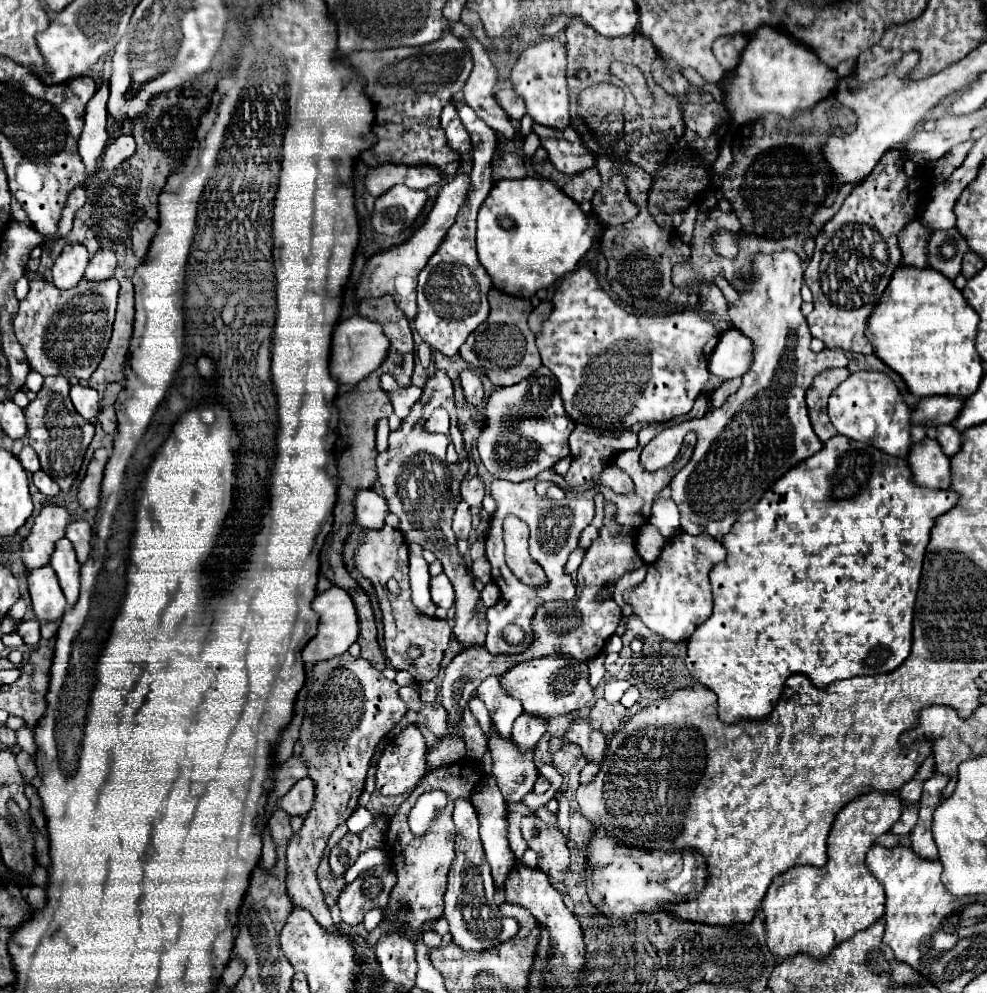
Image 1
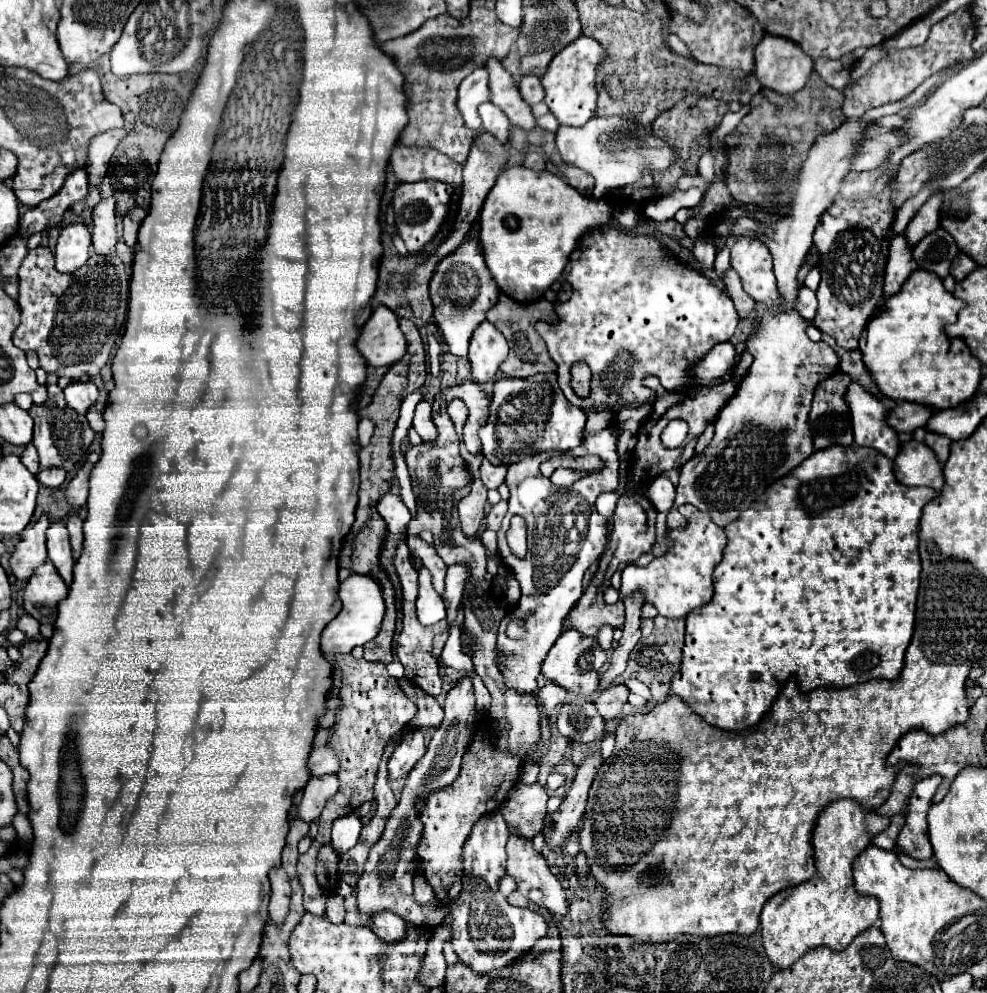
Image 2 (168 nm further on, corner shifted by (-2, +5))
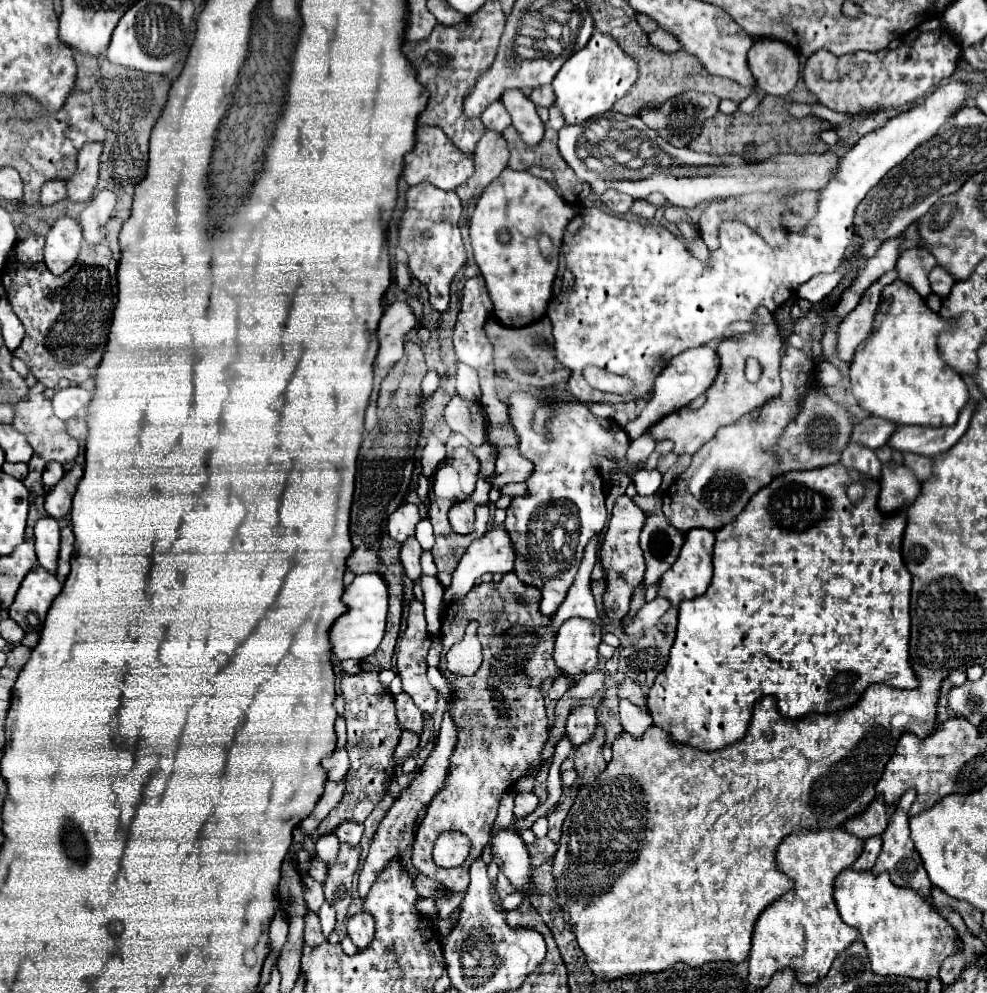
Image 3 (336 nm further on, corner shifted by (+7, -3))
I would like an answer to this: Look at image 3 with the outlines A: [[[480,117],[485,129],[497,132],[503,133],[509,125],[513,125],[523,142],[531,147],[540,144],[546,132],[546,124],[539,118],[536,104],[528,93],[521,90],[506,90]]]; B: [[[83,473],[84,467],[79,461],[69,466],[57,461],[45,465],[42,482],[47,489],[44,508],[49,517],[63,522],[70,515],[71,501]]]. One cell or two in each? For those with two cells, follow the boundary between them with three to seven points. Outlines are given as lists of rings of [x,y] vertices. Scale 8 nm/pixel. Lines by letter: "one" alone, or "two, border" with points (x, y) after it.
A: two, border (500, 98), (510, 116), (512, 124)
B: two, border (67, 466), (60, 480), (47, 490)

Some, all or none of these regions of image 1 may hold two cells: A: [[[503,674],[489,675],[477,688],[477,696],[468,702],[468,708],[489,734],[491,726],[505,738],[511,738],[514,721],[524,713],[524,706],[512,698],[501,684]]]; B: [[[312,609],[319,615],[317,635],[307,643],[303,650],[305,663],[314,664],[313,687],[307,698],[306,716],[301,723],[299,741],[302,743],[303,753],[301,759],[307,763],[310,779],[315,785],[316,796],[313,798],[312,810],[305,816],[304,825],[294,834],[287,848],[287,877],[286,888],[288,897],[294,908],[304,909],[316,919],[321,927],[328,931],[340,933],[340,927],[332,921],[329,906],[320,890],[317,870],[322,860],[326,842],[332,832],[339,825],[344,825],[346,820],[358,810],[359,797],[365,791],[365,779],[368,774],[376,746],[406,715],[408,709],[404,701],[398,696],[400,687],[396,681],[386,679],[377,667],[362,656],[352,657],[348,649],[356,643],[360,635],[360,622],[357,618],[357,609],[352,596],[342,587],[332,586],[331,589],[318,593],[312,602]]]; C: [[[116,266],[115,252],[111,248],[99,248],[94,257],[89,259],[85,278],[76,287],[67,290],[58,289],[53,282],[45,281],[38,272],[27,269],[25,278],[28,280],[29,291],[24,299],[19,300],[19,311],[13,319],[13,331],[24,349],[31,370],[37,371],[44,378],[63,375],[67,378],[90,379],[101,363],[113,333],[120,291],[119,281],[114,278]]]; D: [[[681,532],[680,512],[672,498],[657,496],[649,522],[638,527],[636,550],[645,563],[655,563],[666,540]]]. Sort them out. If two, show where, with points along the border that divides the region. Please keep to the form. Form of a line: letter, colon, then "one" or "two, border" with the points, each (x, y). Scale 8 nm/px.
A: two, border (476, 697), (487, 708), (492, 725)
B: two, border (347, 652), (317, 661), (314, 664)
C: two, border (113, 277), (100, 281), (85, 278)
D: two, border (648, 522), (657, 530), (667, 539)

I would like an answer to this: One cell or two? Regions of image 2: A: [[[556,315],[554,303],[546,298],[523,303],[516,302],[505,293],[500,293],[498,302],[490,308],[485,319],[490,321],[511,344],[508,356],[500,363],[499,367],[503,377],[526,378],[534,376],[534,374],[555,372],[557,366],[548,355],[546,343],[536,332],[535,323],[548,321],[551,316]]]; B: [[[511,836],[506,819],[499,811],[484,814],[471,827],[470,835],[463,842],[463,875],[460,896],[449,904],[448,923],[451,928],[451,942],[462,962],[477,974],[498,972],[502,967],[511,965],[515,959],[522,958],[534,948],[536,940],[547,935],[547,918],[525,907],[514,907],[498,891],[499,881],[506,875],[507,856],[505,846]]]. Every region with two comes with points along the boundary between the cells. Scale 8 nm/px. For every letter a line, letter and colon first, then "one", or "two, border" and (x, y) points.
A: one
B: one

